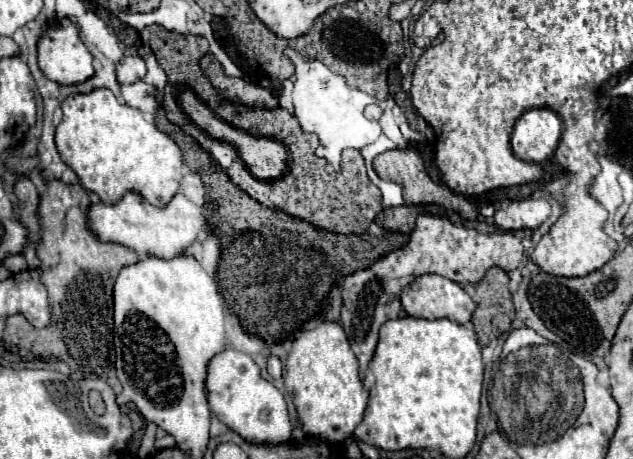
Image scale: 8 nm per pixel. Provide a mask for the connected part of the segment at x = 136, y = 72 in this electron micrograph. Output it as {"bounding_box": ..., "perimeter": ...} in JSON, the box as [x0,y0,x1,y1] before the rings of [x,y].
{"bounding_box":[116,57,146,83],"perimeter":[[[124,57],[118,65],[116,65],[116,73],[118,73],[118,81],[124,83],[136,83],[146,75],[146,65],[142,57]]]}

